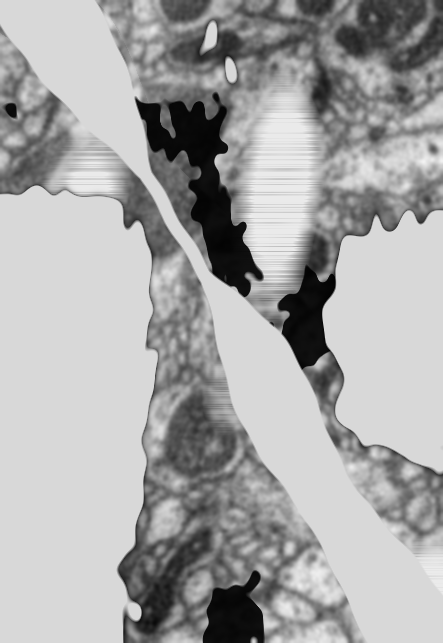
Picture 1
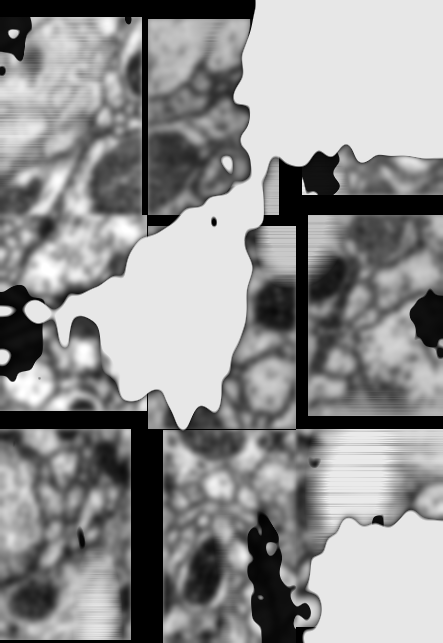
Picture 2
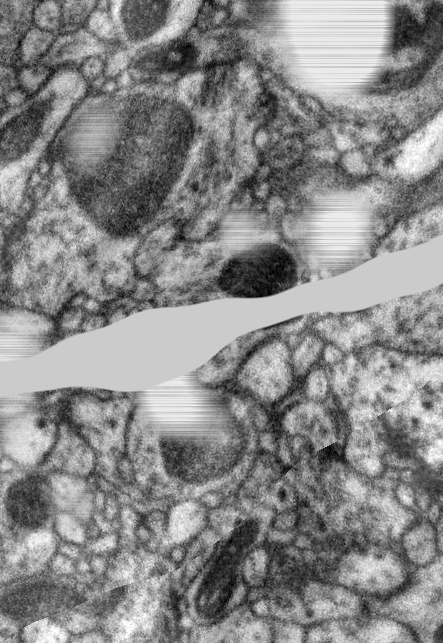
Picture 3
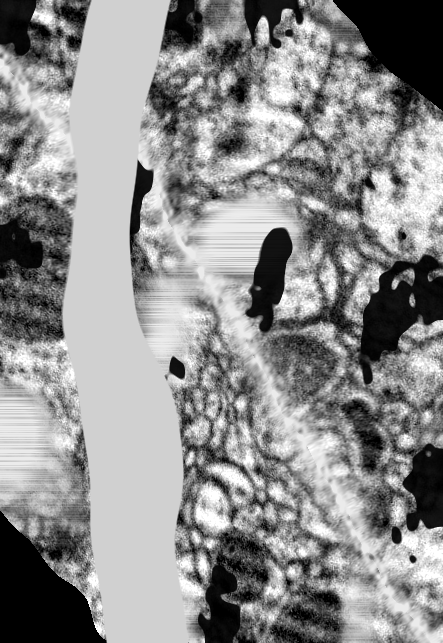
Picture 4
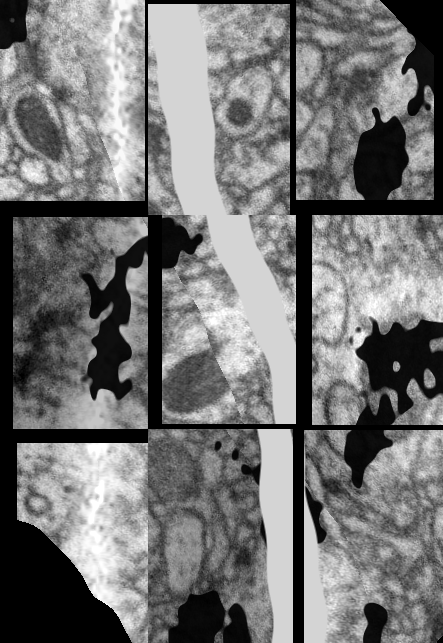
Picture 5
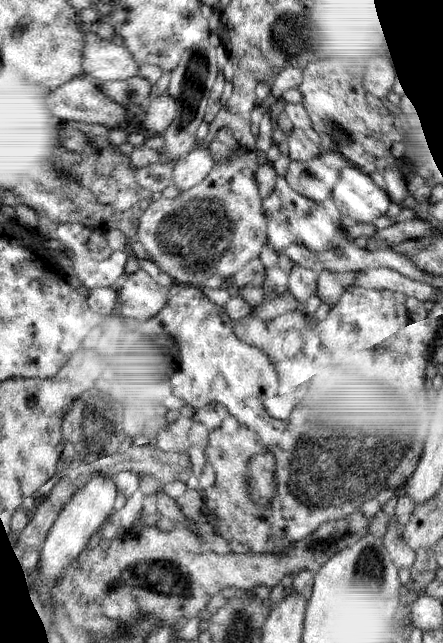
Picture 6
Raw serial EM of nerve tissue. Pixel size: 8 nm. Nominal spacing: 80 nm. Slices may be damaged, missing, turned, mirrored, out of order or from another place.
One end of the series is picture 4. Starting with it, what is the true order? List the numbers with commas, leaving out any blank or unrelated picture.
4, 1, 3, 6, 2, 5

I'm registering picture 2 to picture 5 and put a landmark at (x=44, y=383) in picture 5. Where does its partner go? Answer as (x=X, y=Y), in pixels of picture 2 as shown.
(x=378, y=401)

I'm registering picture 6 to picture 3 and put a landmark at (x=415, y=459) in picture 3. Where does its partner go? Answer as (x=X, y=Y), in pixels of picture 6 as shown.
(x=21, y=252)

